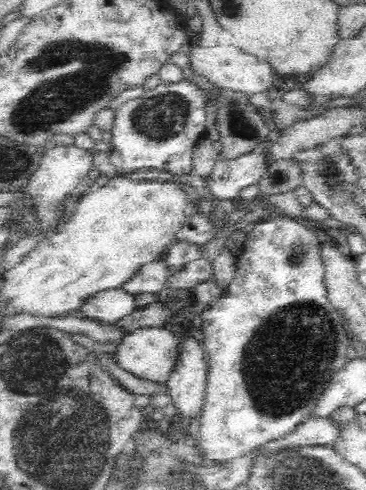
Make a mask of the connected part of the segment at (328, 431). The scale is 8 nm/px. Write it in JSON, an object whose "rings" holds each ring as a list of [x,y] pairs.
{"rings":[[[311,415],[283,438],[260,446],[259,454],[269,450],[286,450],[294,446],[332,445],[342,429],[342,423],[338,423],[331,415]]]}

